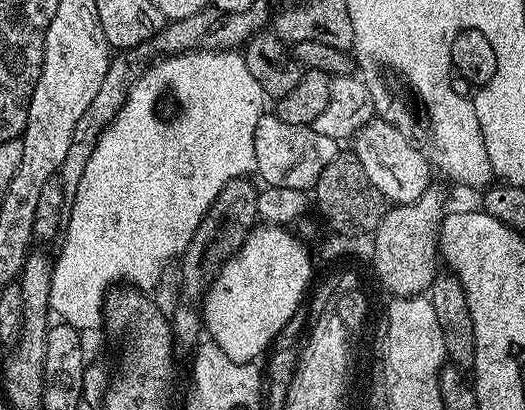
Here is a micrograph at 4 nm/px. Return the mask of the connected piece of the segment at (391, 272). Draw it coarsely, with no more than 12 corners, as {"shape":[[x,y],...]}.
{"shape":[[444,195],[397,205],[377,240],[380,278],[423,296],[436,280]]}

